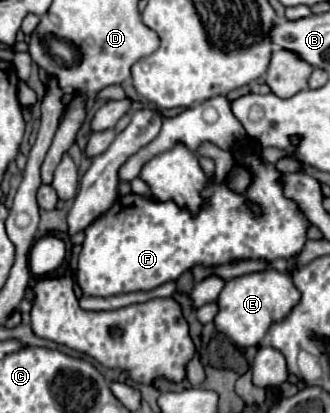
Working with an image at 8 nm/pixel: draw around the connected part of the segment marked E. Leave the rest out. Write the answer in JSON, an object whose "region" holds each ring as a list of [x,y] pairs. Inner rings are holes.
{"region":[[[267,269],[261,273],[249,273],[243,277],[235,277],[225,283],[223,291],[217,297],[217,315],[213,319],[215,329],[227,335],[239,347],[253,347],[269,331],[271,323],[277,323],[287,317],[287,313],[297,305],[301,293],[295,289],[291,275],[279,273],[275,269]]]}

